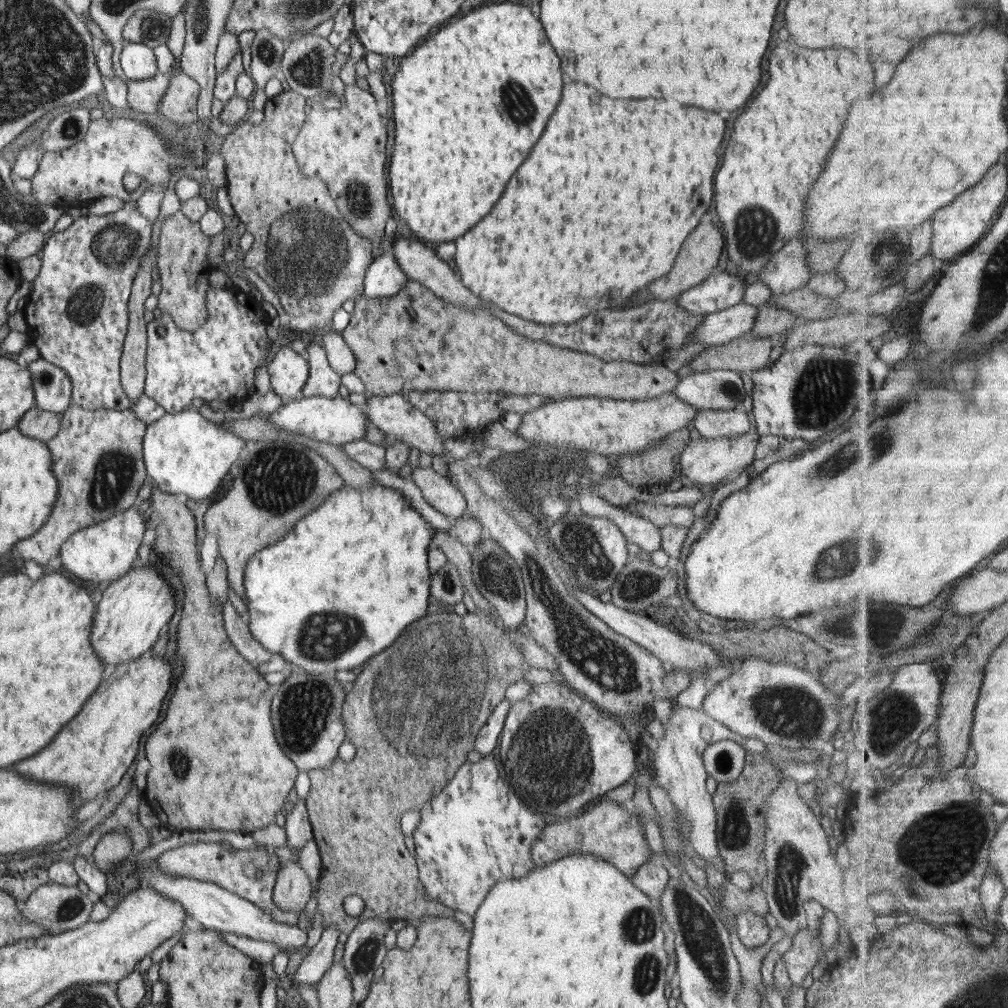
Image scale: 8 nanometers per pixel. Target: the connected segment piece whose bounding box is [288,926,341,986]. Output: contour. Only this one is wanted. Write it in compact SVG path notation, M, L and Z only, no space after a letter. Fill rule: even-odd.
M328 926L322 932L319 942L297 966L297 971L288 975L289 978L304 985L315 986L333 965L332 959L337 950L340 933L338 926Z

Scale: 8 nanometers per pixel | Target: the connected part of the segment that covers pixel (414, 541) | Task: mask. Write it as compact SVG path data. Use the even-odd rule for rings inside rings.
M343 486L340 490L333 492L324 501L320 508L304 516L295 526L294 530L286 533L280 540L269 544L266 548L260 549L252 555L246 563L244 571L244 594L247 598L248 616L250 616L249 631L253 639L260 643L268 652L279 654L289 666L295 671L315 674L334 674L339 670L352 670L362 664L366 665L372 657L388 648L402 631L411 625L415 620L426 615L428 598L430 598L430 576L429 571L429 549L432 544L434 529L425 518L422 512L416 511L411 502L395 488L381 486L358 486L357 488ZM326 614L338 614L344 616L344 620L354 622L312 622L316 616Z

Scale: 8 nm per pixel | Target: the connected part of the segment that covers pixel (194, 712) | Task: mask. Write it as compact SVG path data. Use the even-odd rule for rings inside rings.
M154 481L151 499L151 520L156 523L156 539L146 554L156 559L171 577L180 579L183 599L180 602L181 617L175 637L176 656L183 660L180 660L182 674L174 681L175 692L168 704L166 717L157 725L145 744L145 756L151 768L148 771L147 787L143 797L161 824L173 831L233 830L251 834L274 823L276 814L283 813L283 807L288 802L288 794L295 785L299 771L292 760L282 752L276 740L271 719L273 695L270 695L270 685L264 682L264 674L256 672L256 667L236 650L225 631L223 611L213 605L206 586L207 574L204 573L200 562L196 522L194 514L190 512L191 508L187 502L178 502L175 495L160 490ZM184 760L188 762L186 770L182 772L180 766Z

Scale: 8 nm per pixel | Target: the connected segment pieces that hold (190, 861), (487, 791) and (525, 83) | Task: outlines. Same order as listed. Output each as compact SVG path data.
M199 842L165 851L160 854L156 862L158 862L156 868L160 868L164 874L210 882L229 892L234 892L272 916L272 919L278 923L297 925L299 922L299 913L283 911L276 908L276 904L272 902L272 889L276 885L280 861L268 848L255 849L251 847L245 850L234 848L227 850L220 843Z
M492 754L485 755L480 762L464 763L444 790L425 802L419 810L422 819L413 834L419 879L435 902L444 907L474 917L488 892L499 881L520 879L520 876L526 876L536 869L530 858L531 846L546 824L542 815L524 806L513 788L500 777L498 764Z
M493 4L474 8L472 12L462 16L459 20L449 23L443 28L437 28L426 42L414 48L400 63L392 82L392 104L394 121L394 152L390 158L390 188L394 198L394 208L402 216L402 220L414 230L414 234L421 241L434 243L455 241L458 236L466 234L472 226L476 226L496 204L502 196L508 180L516 172L516 168L528 158L532 146L542 136L548 118L556 110L562 98L562 72L560 72L560 58L556 56L554 48L550 46L540 20L530 12L526 6L518 4Z

